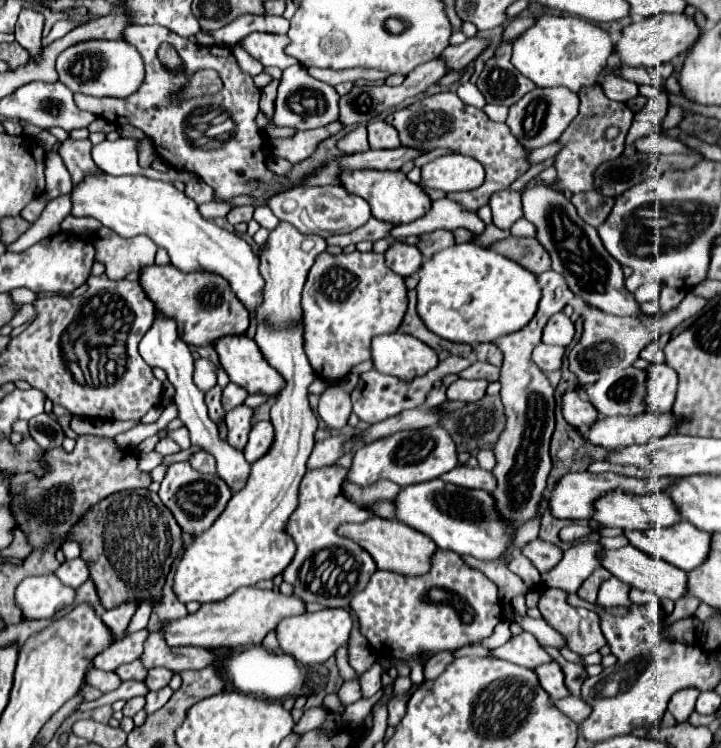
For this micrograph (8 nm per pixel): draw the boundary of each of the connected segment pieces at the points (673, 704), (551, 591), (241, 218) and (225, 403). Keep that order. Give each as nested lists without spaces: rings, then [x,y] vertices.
[[[684,688],[680,692],[676,692],[670,702],[668,702],[668,712],[678,720],[678,722],[686,722],[688,716],[694,710],[696,698],[698,698],[700,690],[698,688]]]
[[[538,586],[538,590],[538,610],[542,612],[542,618],[566,638],[572,652],[586,656],[598,652],[606,644],[606,638],[600,630],[600,618],[588,614],[586,608],[568,604],[566,590],[548,586]]]
[[[234,206],[230,212],[228,212],[228,216],[226,216],[226,220],[230,222],[230,224],[238,224],[238,222],[250,222],[252,220],[252,212],[254,212],[254,208],[252,206]]]
[[[230,382],[223,390],[221,398],[222,406],[228,412],[241,405],[247,396],[248,393],[244,388]]]

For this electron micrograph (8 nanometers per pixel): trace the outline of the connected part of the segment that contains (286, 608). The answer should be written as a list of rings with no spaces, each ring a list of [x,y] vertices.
[[[254,586],[240,588],[224,600],[202,604],[198,612],[178,620],[164,622],[160,632],[170,646],[202,646],[202,648],[240,648],[260,644],[262,638],[288,616],[304,612],[304,602],[296,596],[284,596],[276,590],[258,590]]]

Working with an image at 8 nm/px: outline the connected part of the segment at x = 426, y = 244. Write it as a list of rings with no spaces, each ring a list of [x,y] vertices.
[[[434,230],[430,234],[422,234],[416,246],[424,258],[430,258],[434,252],[440,252],[452,244],[454,244],[454,236],[450,230]]]

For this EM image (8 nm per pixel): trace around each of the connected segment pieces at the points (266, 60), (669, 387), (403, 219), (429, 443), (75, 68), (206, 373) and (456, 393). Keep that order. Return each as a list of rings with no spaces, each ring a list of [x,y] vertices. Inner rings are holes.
[[[252,32],[238,42],[252,58],[260,60],[264,66],[276,66],[280,70],[296,64],[294,58],[284,54],[284,46],[288,44],[288,36],[284,34],[268,34],[268,32]]]
[[[650,364],[648,368],[648,392],[644,396],[646,412],[670,412],[676,400],[678,376],[668,364]]]
[[[380,170],[346,172],[340,182],[348,192],[364,198],[370,204],[372,216],[376,220],[382,220],[382,222],[388,222],[388,224],[394,224],[394,226],[414,222],[414,220],[426,216],[428,210],[432,208],[430,196],[418,184],[410,182],[406,178],[406,174],[400,172],[400,170],[396,170],[396,172],[390,172],[390,170],[386,170],[386,172],[380,172]]]
[[[428,426],[422,430],[396,432],[384,440],[376,440],[376,444],[368,444],[356,452],[352,464],[348,468],[348,480],[358,486],[372,486],[380,480],[392,480],[398,486],[420,484],[438,478],[440,474],[456,468],[456,446],[448,432],[440,426]]]
[[[90,40],[80,42],[66,52],[60,54],[56,62],[56,70],[60,74],[60,80],[72,90],[82,92],[90,96],[116,96],[124,98],[132,92],[136,92],[138,84],[144,78],[144,64],[140,60],[140,54],[130,44],[124,44],[124,40]],[[82,66],[92,66],[92,76],[82,76]]]
[[[200,358],[200,360],[194,362],[194,384],[196,384],[202,392],[210,390],[210,388],[216,384],[214,368],[216,368],[216,366],[214,366],[210,360],[204,360],[204,358]]]
[[[456,380],[448,392],[446,398],[448,400],[458,400],[458,402],[476,402],[484,396],[488,386],[488,380]]]

